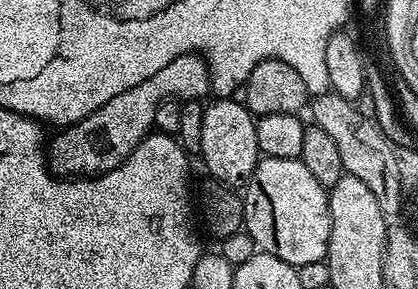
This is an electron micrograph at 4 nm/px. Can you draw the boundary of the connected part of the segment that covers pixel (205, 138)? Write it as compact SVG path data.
M219 97L216 103L207 103L203 108L201 121L201 149L198 154L207 166L210 178L232 189L246 184L255 166L259 164L261 152L257 145L256 116L253 115L238 98Z

